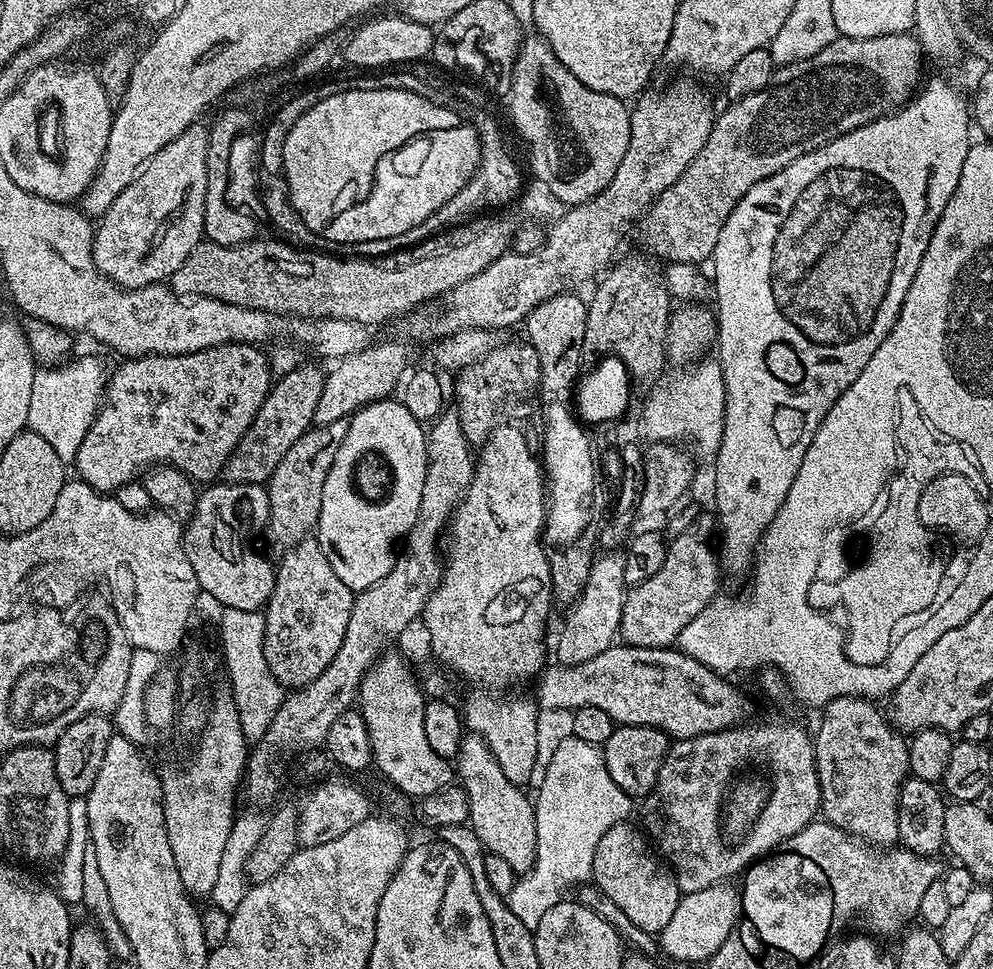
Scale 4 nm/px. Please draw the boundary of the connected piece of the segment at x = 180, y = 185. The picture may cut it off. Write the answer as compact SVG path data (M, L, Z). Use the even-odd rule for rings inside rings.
M203 123L191 124L178 138L174 138L154 158L141 168L136 179L114 198L110 210L99 217L92 237L92 257L96 269L119 288L141 288L167 281L190 258L190 250L198 246L204 236L204 207L206 206L206 146L208 128Z

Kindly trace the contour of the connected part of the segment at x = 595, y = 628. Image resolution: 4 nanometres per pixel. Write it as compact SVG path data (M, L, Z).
M593 563L585 588L567 609L564 629L556 644L555 658L561 665L590 662L592 658L617 643L622 622L622 606L626 595L624 565Z

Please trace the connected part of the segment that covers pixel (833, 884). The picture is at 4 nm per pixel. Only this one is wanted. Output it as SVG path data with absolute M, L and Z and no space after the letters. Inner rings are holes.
M823 818L814 819L788 841L792 844L792 852L816 862L829 879L830 890L833 892L835 923L848 924L851 920L860 919L869 928L865 929L877 937L888 936L891 932L903 933L919 917L926 889L942 876L939 859L919 856L903 846L888 846L883 850L877 850L873 845L864 843L860 837L851 836L846 830L829 824Z

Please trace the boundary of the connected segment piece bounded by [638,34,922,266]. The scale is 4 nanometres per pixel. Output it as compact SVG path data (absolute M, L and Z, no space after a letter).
M888 34L861 40L837 38L810 58L777 67L775 82L769 84L765 91L731 101L727 105L729 108L715 117L710 134L694 162L686 166L674 186L662 190L662 194L640 217L640 240L649 248L647 251L653 257L661 256L664 262L673 264L700 266L703 260L704 263L711 261L714 246L718 246L718 234L722 234L722 226L726 226L726 218L730 218L734 206L746 190L750 190L750 186L778 174L778 170L790 166L790 162L802 154L818 150L834 138L850 134L879 116L887 116L904 107L922 84L920 56L922 49L915 35Z

